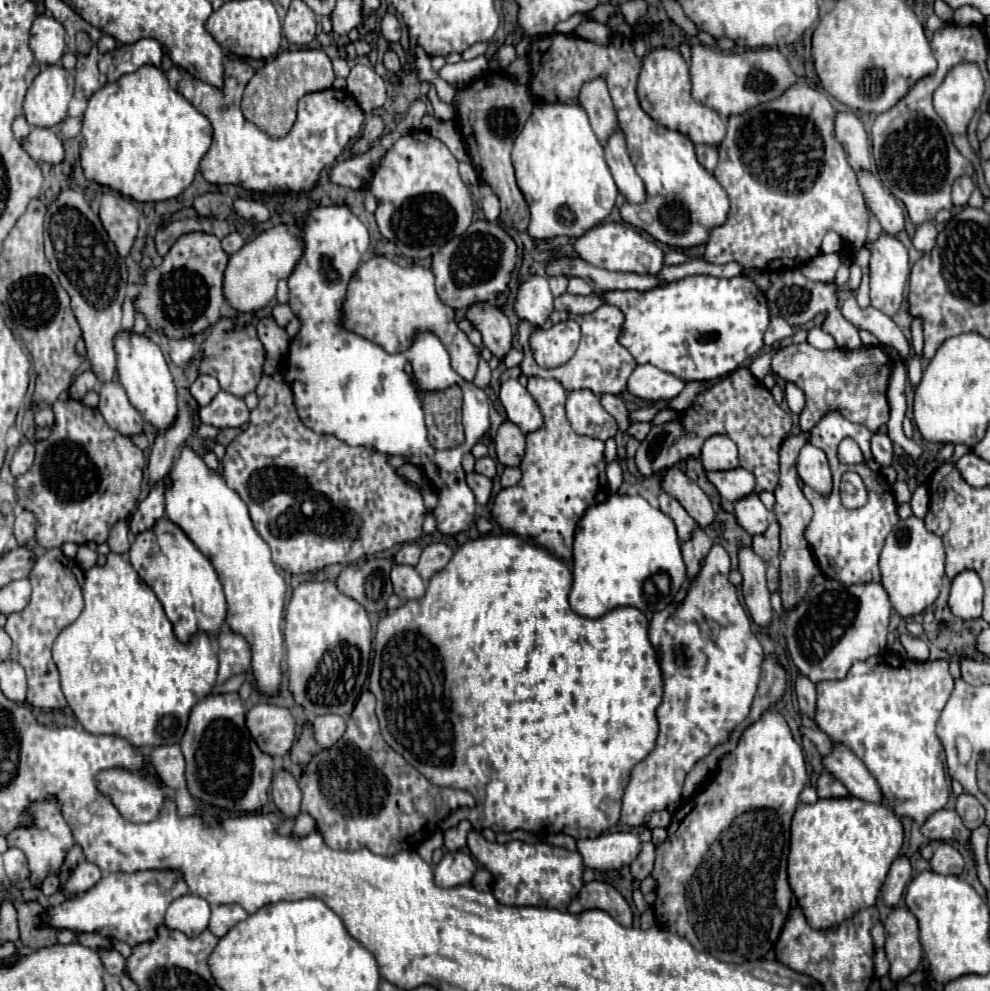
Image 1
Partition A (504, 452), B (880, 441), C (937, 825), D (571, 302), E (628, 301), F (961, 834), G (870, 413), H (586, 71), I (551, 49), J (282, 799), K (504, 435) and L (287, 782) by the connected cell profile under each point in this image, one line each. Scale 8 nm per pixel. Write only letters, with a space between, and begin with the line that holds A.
A K
B
C F
D
E
G
H I
J L

